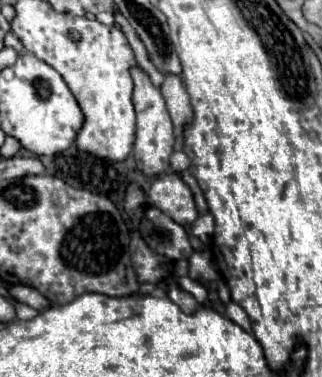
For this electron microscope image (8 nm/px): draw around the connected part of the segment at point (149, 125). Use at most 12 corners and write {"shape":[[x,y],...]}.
{"shape":[[148,73],[134,79],[138,167],[154,177],[174,145],[166,101]]}

